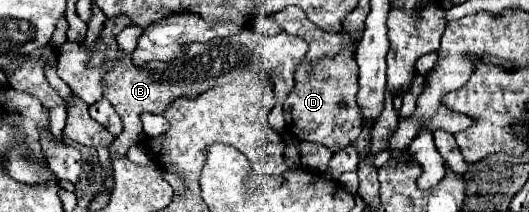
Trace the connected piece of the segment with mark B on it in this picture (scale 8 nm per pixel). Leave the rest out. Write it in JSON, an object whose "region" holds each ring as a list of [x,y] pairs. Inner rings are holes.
{"region":[[[245,28],[237,36],[217,38],[217,40],[207,42],[205,50],[201,50],[197,56],[179,58],[173,62],[149,62],[145,66],[133,66],[133,60],[129,54],[119,56],[117,40],[113,40],[113,46],[105,50],[105,60],[101,62],[101,66],[89,66],[89,58],[93,56],[95,44],[97,42],[93,42],[91,48],[85,48],[81,42],[67,40],[63,46],[59,46],[57,74],[85,104],[91,106],[101,98],[107,98],[113,104],[115,112],[123,120],[123,132],[115,138],[113,146],[109,146],[111,156],[125,156],[129,146],[139,142],[139,136],[143,134],[141,114],[145,112],[163,114],[165,110],[169,110],[173,100],[183,98],[183,96],[197,98],[203,90],[221,86],[245,70],[261,70],[267,74],[267,78],[273,78],[277,102],[275,102],[275,118],[269,118],[269,122],[277,132],[283,132],[285,118],[283,118],[281,100],[285,100],[289,90],[293,90],[295,70],[309,50],[303,38],[297,38],[285,32],[277,36],[263,36],[251,28]]]}

